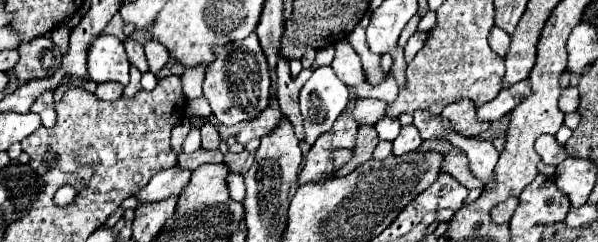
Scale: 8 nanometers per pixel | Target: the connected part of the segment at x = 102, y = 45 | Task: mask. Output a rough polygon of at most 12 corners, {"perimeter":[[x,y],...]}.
{"perimeter":[[98,35],[86,67],[94,83],[128,85],[122,41]]}

